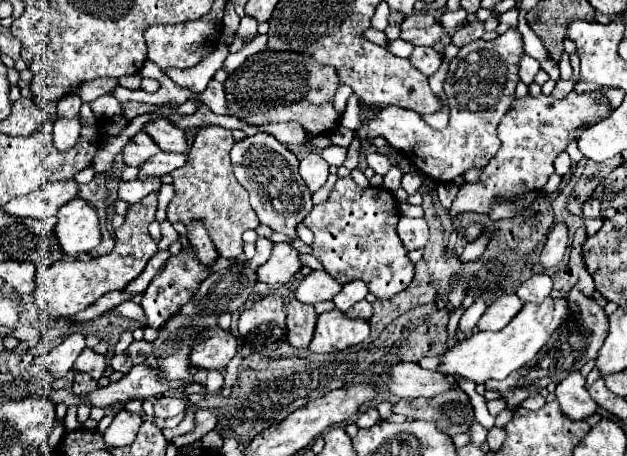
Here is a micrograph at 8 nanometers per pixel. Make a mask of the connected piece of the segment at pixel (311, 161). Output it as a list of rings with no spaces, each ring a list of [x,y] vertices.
[[[309,152],[309,154],[301,160],[299,174],[301,174],[301,178],[307,182],[309,190],[311,190],[311,192],[317,192],[317,190],[327,182],[329,164],[321,158],[321,154]]]

